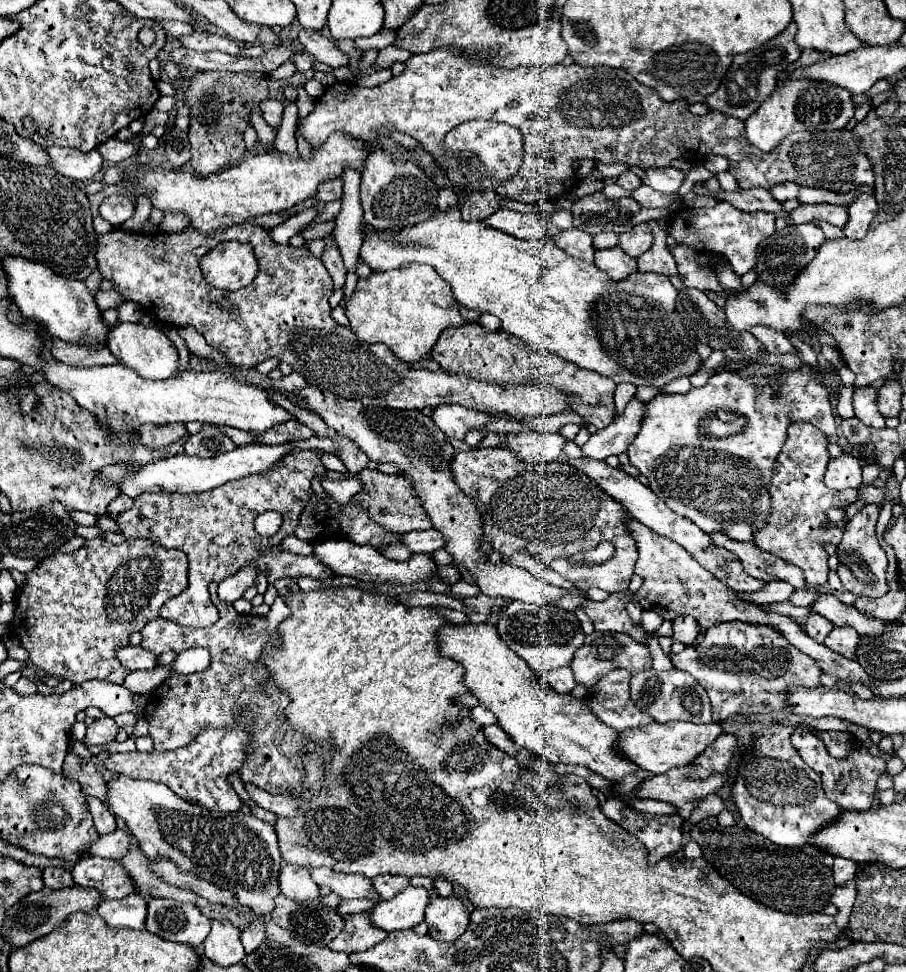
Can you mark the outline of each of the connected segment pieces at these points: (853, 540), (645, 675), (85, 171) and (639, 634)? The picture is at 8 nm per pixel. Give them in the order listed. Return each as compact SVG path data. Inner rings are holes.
M866 505L864 509L860 509L848 523L844 529L844 537L838 545L838 557L840 557L840 565L838 565L838 577L844 585L846 591L854 593L856 597L868 597L868 599L876 599L888 593L888 585L886 585L886 569L888 569L888 557L882 551L882 547L878 545L878 537L876 537L876 521L878 521L878 513L880 507L878 505Z
M654 669L640 671L630 679L630 697L636 707L652 715L654 721L658 723L666 723L672 719L680 719L688 723L712 723L710 699L702 689L702 685L698 685L696 679L686 671L678 671L678 669L670 669L662 673Z
M50 145L46 147L46 153L52 157L52 167L74 181L88 181L102 169L102 157L96 149L82 153L72 147Z
M612 593L606 601L596 603L592 599L582 601L588 617L594 623L596 631L612 631L612 633L626 633L638 643L646 643L648 637L672 637L672 623L664 621L662 627L658 627L654 633L648 633L640 623L632 623L628 613L624 611L624 605L632 600L632 595L620 597L620 593Z

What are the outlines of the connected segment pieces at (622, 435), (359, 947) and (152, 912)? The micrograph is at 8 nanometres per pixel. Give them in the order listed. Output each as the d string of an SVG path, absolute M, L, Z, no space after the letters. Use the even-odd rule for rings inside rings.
M632 399L620 417L616 417L608 427L590 435L590 439L582 445L582 453L598 461L604 461L606 457L616 453L624 453L634 441L634 435L638 435L642 415L644 403Z
M358 913L358 915L350 915L344 923L342 933L332 939L332 943L328 945L334 951L344 951L344 953L354 953L354 951L366 951L370 947L374 947L376 943L386 939L386 931L376 929L372 923L368 923L368 915L366 913Z
M150 899L146 929L166 941L200 947L210 933L210 921L192 903Z

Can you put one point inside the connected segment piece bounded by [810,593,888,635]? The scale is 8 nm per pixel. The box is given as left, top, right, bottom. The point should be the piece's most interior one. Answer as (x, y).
(827, 605)

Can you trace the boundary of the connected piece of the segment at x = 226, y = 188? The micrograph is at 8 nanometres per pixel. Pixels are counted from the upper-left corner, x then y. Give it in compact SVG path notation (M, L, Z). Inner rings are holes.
M332 133L326 143L312 149L312 157L304 161L300 155L292 157L288 153L280 153L278 149L246 155L242 163L214 173L206 179L198 175L190 175L186 171L166 171L162 167L148 169L146 175L138 175L138 185L130 187L134 195L152 191L150 203L160 207L162 211L184 211L190 217L190 225L198 227L198 231L216 231L218 227L240 225L246 223L254 215L266 215L272 211L286 211L294 205L306 201L316 195L316 189L324 181L332 181L340 177L346 169L362 171L368 155L372 153L372 145L366 145L360 139L350 139L348 133Z

